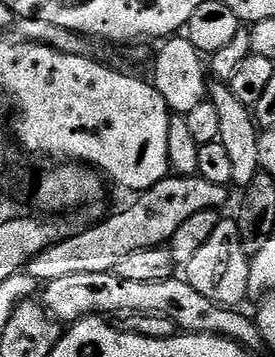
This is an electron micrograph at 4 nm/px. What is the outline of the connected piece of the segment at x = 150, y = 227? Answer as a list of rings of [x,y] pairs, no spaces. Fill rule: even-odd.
[[[166,176],[156,186],[152,186],[146,192],[141,193],[123,212],[118,212],[115,216],[110,216],[107,220],[102,220],[99,224],[94,224],[91,228],[83,227],[81,230],[69,236],[67,240],[62,240],[58,244],[53,244],[51,248],[46,248],[36,259],[29,261],[28,270],[32,278],[36,278],[43,285],[52,282],[56,278],[65,278],[71,274],[104,274],[113,272],[119,266],[122,259],[134,253],[135,250],[148,250],[149,248],[160,248],[169,245],[172,234],[180,230],[188,218],[195,214],[204,214],[204,210],[222,210],[226,204],[227,186],[216,186],[216,182],[204,182],[204,178],[196,176]]]

